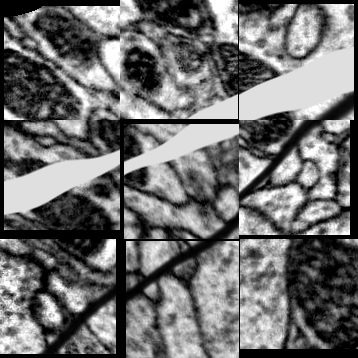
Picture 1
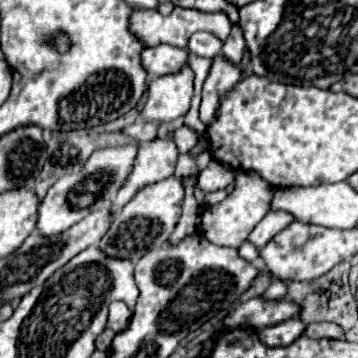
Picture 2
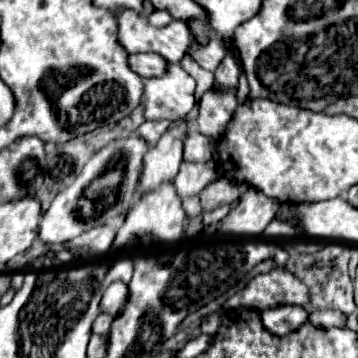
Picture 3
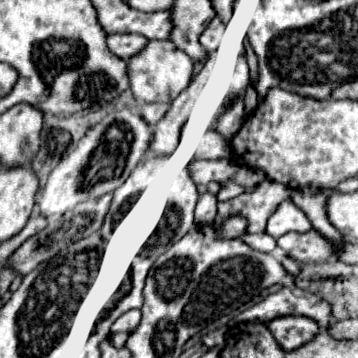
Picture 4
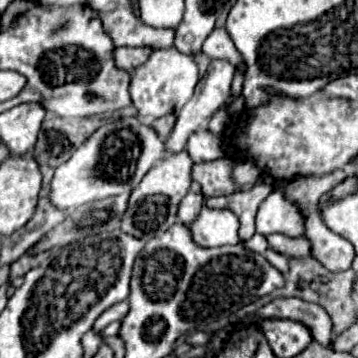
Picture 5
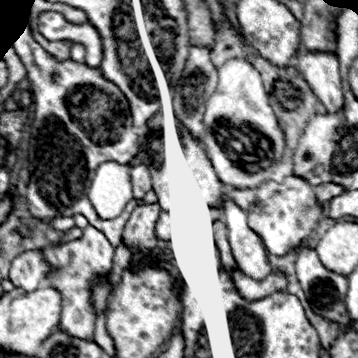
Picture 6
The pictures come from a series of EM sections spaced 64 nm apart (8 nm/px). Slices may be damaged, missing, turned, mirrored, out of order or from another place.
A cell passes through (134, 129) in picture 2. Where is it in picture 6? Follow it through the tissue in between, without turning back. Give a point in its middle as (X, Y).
(244, 196)

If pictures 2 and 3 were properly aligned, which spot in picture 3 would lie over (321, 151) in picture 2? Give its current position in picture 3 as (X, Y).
(318, 169)

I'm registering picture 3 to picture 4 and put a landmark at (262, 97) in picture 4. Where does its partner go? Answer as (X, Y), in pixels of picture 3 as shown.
(252, 108)

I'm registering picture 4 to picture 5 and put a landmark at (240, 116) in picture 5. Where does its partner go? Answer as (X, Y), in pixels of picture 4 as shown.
(254, 121)

